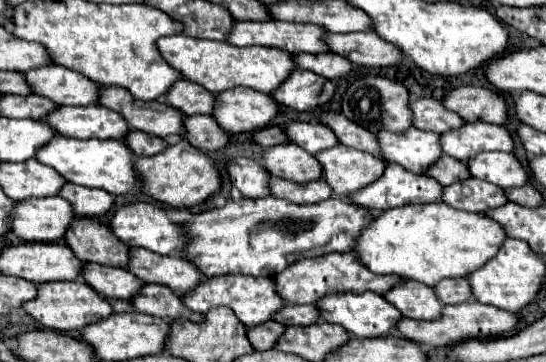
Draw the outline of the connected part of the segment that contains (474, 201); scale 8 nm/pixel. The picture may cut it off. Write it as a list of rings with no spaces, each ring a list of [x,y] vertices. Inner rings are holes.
[[[464,179],[442,187],[442,203],[460,209],[460,211],[474,211],[484,213],[488,209],[496,209],[508,203],[504,189],[494,187],[482,179]]]

